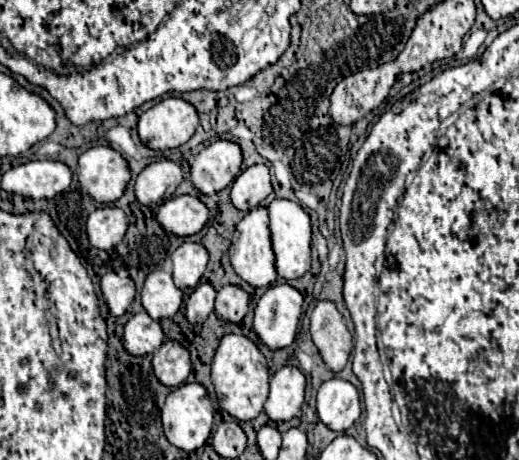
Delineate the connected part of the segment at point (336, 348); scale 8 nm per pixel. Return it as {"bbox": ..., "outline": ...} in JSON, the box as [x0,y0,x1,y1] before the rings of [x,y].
{"bbox":[311,302,353,372],"outline":[[[317,302],[311,314],[311,340],[331,372],[341,372],[349,360],[353,340],[333,302]]]}

